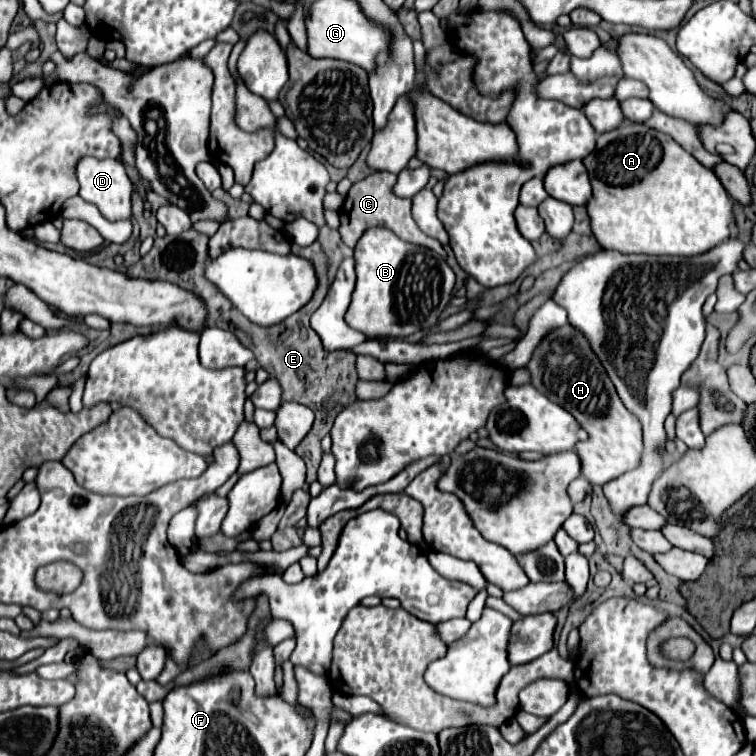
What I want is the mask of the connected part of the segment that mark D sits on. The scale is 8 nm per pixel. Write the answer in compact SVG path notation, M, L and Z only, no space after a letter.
M85 157L79 161L77 165L77 179L81 185L79 197L83 197L85 201L97 205L97 209L101 211L101 215L109 221L117 221L117 219L129 219L131 217L131 193L133 193L133 185L125 173L125 167L115 161L115 159L93 159L93 157Z

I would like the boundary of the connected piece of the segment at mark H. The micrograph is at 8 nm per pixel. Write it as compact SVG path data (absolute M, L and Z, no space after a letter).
M573 325L551 329L535 347L525 369L531 375L531 385L547 395L553 403L569 411L581 427L585 427L589 439L577 443L577 455L581 459L581 477L591 485L603 485L613 477L619 477L639 465L641 459L641 425L633 413L627 411L619 399L611 379L607 377L601 361L585 341L585 335Z

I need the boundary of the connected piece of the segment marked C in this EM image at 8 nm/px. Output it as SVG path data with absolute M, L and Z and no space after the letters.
M371 173L369 177L365 177L363 181L355 183L341 209L339 209L339 219L341 219L341 225L339 225L339 233L341 233L341 239L347 247L355 247L355 243L359 241L359 237L371 229L371 227L387 227L391 229L395 235L399 235L401 239L407 239L409 243L415 243L415 245L425 245L433 251L437 251L443 259L447 257L441 243L437 239L431 239L427 237L419 227L417 223L413 221L411 217L411 199L401 199L397 195L393 195L391 187L393 187L393 181L397 181L397 177L393 173Z

